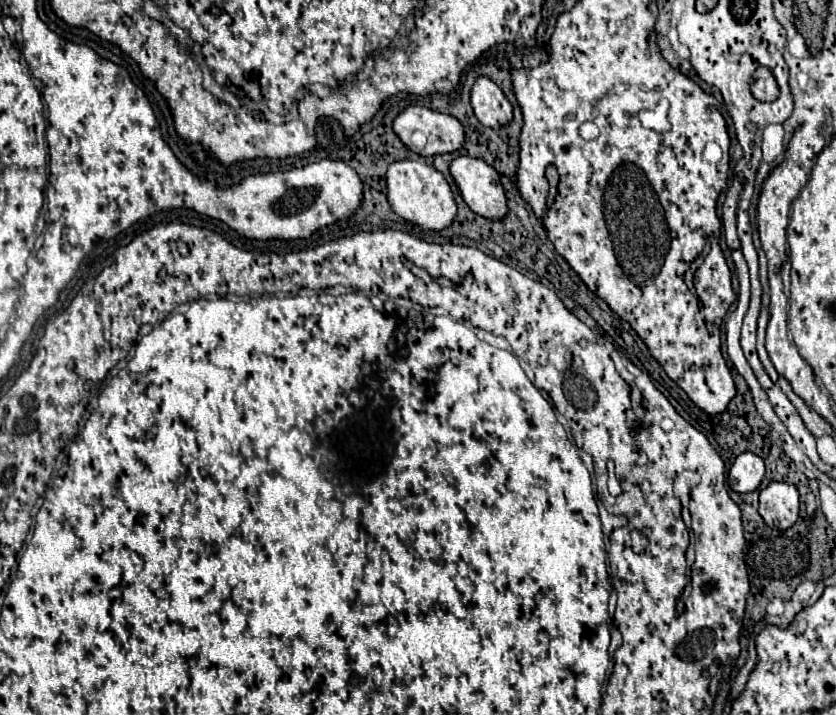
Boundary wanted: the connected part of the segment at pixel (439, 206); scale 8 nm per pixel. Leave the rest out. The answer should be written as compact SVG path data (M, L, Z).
M422 160L392 162L386 172L386 196L400 218L426 230L442 230L456 218L456 202L448 182L434 166L428 166Z

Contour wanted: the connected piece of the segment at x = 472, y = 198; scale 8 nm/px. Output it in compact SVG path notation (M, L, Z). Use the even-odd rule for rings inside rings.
M456 156L450 162L450 176L458 184L458 190L470 210L490 220L506 216L506 194L498 172L490 164L480 158Z

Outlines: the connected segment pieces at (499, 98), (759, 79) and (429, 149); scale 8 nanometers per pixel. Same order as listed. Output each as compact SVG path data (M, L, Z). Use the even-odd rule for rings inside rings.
M478 76L470 90L470 104L476 118L490 128L504 126L512 120L512 106L502 90L486 76Z
M766 66L756 68L756 72L752 76L752 94L760 102L772 102L778 98L780 88L778 88L778 82L770 68L766 68Z
M408 106L404 108L392 122L398 138L420 156L436 156L454 152L464 144L464 128L462 124L448 114L430 110L426 106ZM420 130L426 136L426 146L416 148L412 144L412 132Z

